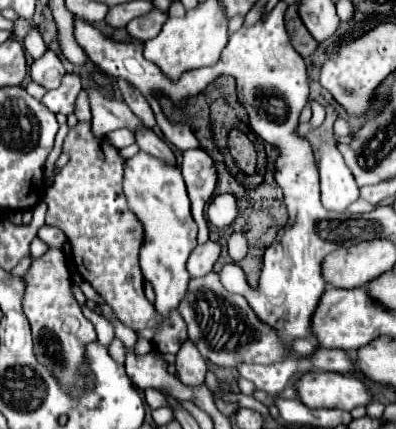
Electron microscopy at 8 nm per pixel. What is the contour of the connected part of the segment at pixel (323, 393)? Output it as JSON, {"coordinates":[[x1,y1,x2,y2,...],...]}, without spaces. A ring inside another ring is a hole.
{"coordinates":[[311,371,299,377,297,395,309,409,343,409,351,411,357,405,371,403,371,393,365,383,351,375]]}

